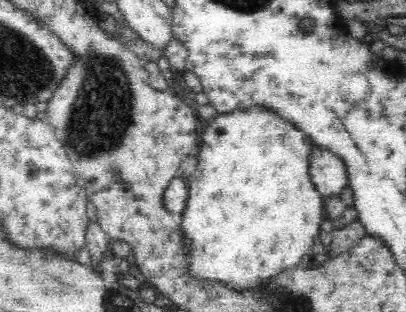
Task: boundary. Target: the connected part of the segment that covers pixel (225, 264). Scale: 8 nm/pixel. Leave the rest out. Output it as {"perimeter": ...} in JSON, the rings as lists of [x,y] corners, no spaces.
{"perimeter":[[[250,104],[248,108],[238,108],[226,113],[218,113],[217,116],[206,122],[206,127],[202,130],[202,144],[200,144],[197,154],[197,169],[186,178],[189,188],[189,197],[180,224],[183,224],[184,233],[192,238],[192,243],[196,244],[195,255],[192,256],[192,266],[195,266],[196,274],[224,280],[228,285],[238,289],[248,289],[257,284],[257,280],[264,280],[272,274],[280,273],[282,269],[291,268],[298,265],[304,255],[312,252],[314,239],[319,236],[320,225],[324,221],[324,201],[321,194],[316,190],[312,182],[309,166],[311,158],[316,148],[311,136],[304,132],[283,113],[276,112],[275,108],[266,104]]]}

